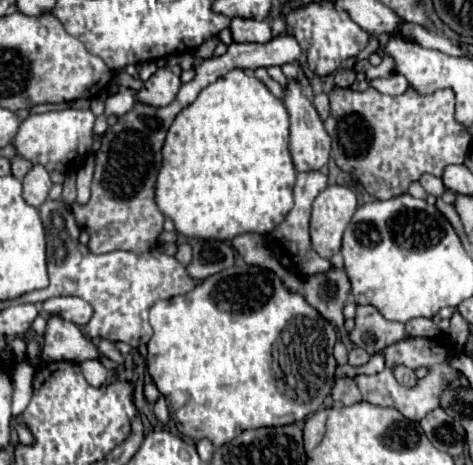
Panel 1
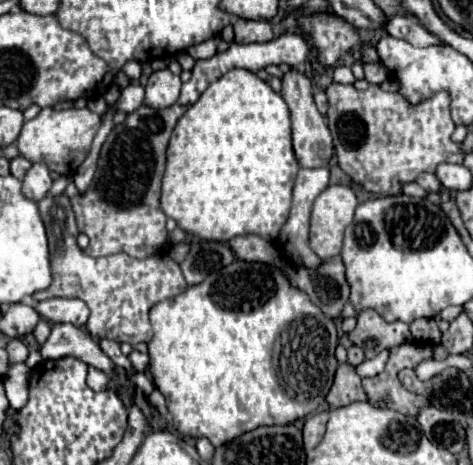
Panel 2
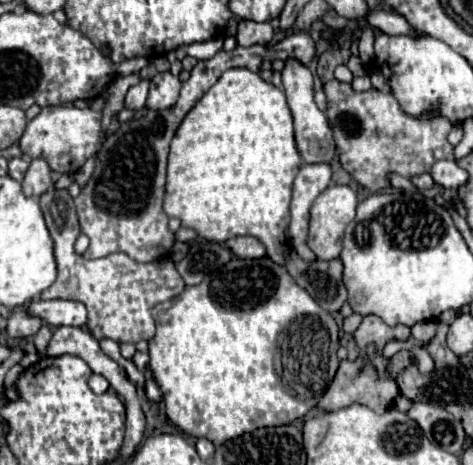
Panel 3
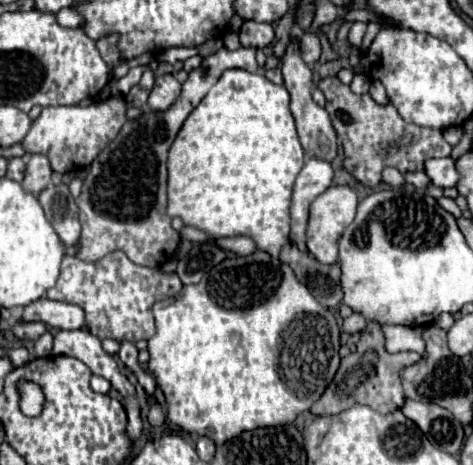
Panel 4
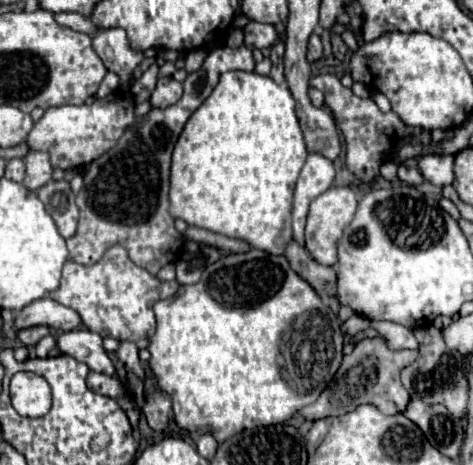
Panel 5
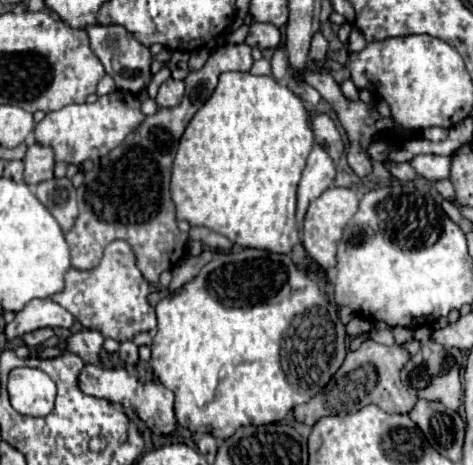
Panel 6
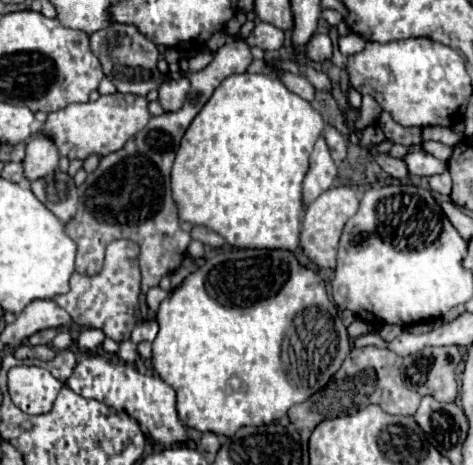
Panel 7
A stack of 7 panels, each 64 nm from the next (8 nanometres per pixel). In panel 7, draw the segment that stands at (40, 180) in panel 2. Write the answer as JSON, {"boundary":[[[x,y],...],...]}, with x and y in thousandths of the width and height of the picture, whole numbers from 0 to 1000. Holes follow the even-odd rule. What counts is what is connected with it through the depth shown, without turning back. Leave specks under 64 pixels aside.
{"boundary":[[[80,284],[59,310],[55,310],[55,340],[47,344],[51,353],[51,378],[68,391],[80,383],[93,383],[110,374],[123,361],[123,318],[110,297],[97,288]]]}

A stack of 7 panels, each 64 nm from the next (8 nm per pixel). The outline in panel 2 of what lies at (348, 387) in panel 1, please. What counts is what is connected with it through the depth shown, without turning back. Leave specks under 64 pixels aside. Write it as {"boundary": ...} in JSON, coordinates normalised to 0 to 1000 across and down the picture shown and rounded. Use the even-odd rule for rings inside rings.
{"boundary":[[[710,804],[706,826],[689,852],[689,865],[702,877],[736,873],[744,865],[778,865],[774,843],[765,834],[765,809],[761,804]]]}

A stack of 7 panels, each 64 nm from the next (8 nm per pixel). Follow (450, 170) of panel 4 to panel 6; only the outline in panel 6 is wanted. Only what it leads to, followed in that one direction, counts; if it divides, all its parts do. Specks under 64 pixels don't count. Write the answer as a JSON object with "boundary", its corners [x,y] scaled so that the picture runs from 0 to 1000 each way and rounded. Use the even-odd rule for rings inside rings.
{"boundary":[[[888,331],[867,344],[875,370],[905,391],[947,383],[951,378],[951,335],[922,335],[922,331]]]}

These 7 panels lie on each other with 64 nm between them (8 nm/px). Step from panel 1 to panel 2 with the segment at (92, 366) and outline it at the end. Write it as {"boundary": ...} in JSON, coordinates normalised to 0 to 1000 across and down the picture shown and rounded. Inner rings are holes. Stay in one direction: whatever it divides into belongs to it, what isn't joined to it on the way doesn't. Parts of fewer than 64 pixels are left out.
{"boundary":[[[186,791],[186,813],[182,813],[186,830],[199,839],[199,843],[216,843],[220,834],[228,834],[228,813],[216,796],[203,796],[203,791]]]}

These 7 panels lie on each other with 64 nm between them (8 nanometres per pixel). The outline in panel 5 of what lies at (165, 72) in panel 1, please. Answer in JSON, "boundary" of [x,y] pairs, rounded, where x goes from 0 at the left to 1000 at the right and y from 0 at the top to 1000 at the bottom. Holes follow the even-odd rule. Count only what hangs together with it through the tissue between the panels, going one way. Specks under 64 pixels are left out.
{"boundary":[[[338,168],[330,176],[330,189],[317,206],[317,219],[326,232],[355,232],[372,224],[385,206],[385,181],[372,176],[368,168]]]}

